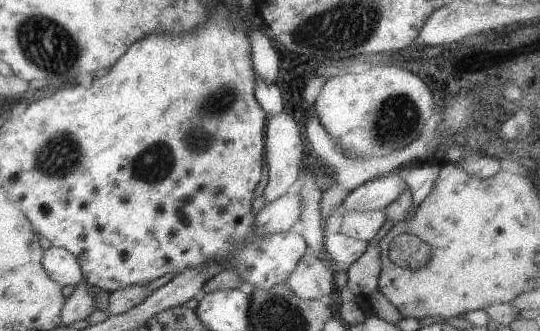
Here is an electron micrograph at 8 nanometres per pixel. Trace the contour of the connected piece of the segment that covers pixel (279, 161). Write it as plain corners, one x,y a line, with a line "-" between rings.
282,111
282,113
267,119
264,137
269,173
268,184
262,196
265,198
264,202
268,205
268,203
276,201
278,197
282,197
282,195
297,187
298,171
301,170
302,159
304,159
305,154
304,139
302,139
296,121
288,111

